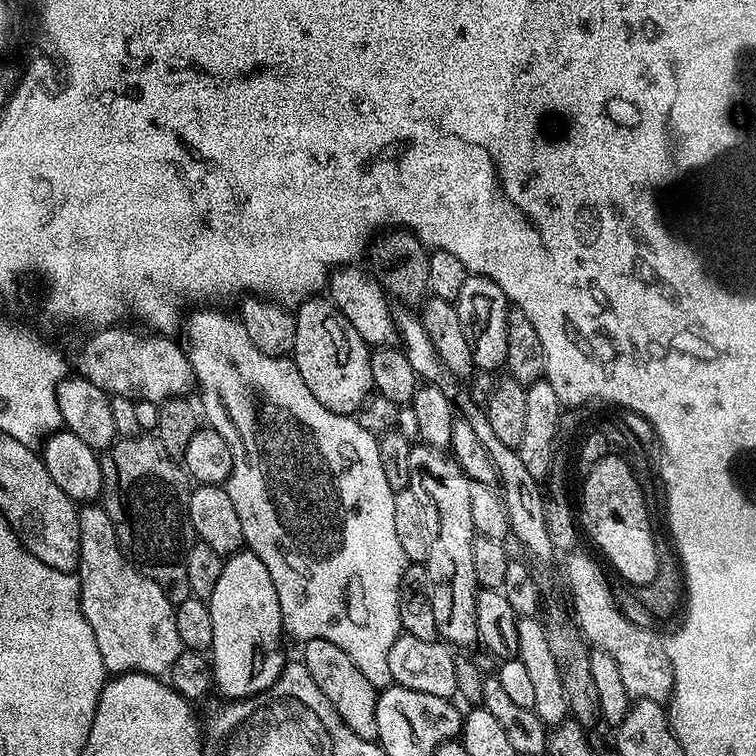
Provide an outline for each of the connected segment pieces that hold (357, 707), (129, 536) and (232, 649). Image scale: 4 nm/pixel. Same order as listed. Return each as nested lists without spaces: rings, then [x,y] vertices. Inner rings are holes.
[[[322,638],[303,641],[304,656],[302,662],[306,670],[310,670],[310,678],[318,682],[322,694],[338,710],[342,722],[358,734],[358,738],[363,740],[376,740],[378,734],[378,714],[376,713],[376,697],[378,688],[372,685],[373,677],[369,673],[363,672],[348,654],[348,649],[334,646],[334,642],[328,642]]]
[[[152,434],[117,439],[104,457],[115,468],[116,476],[102,480],[102,506],[114,526],[116,541],[120,544],[120,551],[127,556],[128,563],[160,588],[163,584],[190,586],[190,578],[186,575],[186,558],[192,532],[188,517],[190,480],[183,467],[170,454],[166,454],[160,439]]]
[[[247,550],[233,552],[225,559],[214,594],[207,602],[214,618],[210,656],[215,691],[234,701],[247,700],[273,688],[284,673],[286,633],[278,606],[278,590],[274,590],[270,570],[262,566],[262,558]]]

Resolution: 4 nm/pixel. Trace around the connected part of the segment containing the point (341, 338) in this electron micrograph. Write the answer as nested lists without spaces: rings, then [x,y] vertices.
[[[331,299],[305,300],[295,309],[294,317],[296,333],[291,355],[298,366],[298,374],[302,374],[302,382],[310,386],[310,394],[314,394],[326,410],[334,410],[334,414],[359,413],[373,391],[368,343],[354,326],[350,326],[346,314],[332,305]]]

